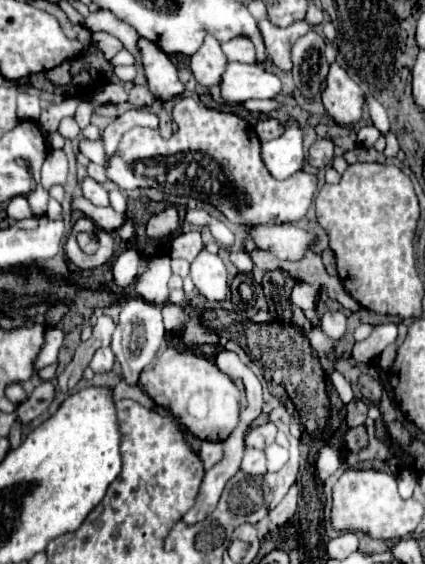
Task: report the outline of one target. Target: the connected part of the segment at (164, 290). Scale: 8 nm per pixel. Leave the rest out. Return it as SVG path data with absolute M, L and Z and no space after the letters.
M154 256L150 262L150 268L146 274L140 276L138 284L134 286L134 292L140 294L150 304L166 304L168 302L168 280L172 276L170 256Z

